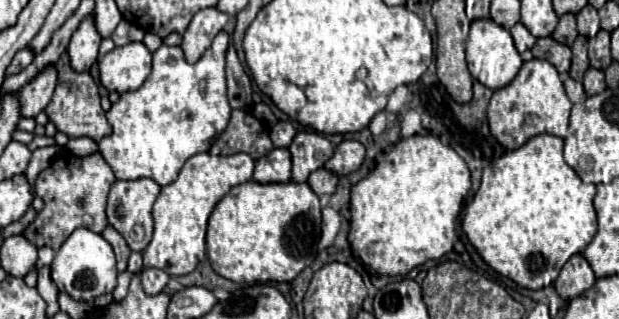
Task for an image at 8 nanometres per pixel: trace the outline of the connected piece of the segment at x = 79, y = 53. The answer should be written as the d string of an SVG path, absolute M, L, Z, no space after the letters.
M89 16L73 32L71 42L67 46L67 54L69 54L69 60L71 60L71 68L75 72L89 72L89 68L97 60L99 44L101 44L101 36L95 30L93 16Z

